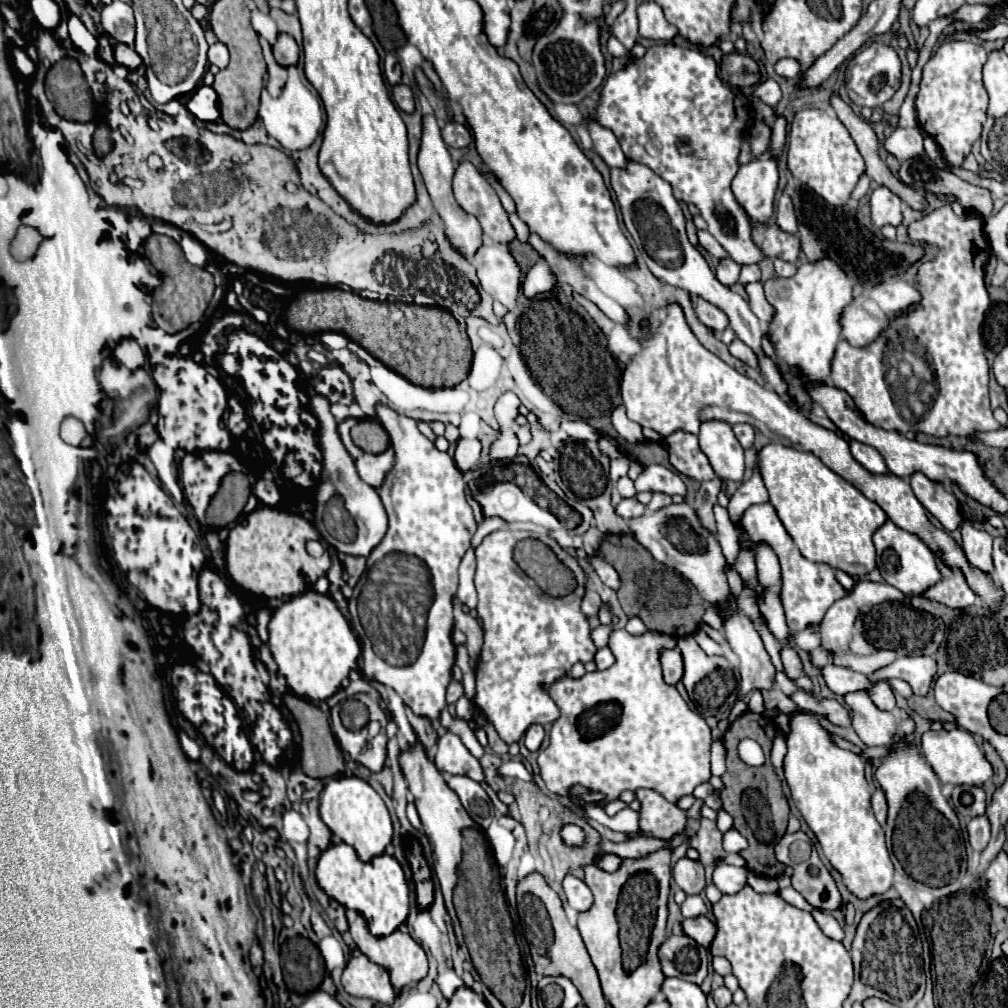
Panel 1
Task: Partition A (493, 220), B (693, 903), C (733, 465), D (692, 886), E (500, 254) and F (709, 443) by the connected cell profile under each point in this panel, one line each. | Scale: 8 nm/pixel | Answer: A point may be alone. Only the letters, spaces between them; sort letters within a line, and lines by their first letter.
A
B
C F
D
E

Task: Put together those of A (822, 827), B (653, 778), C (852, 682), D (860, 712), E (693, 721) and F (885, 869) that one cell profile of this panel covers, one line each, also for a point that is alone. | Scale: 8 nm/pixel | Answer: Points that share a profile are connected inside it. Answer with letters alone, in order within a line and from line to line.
A F
B E
C
D

